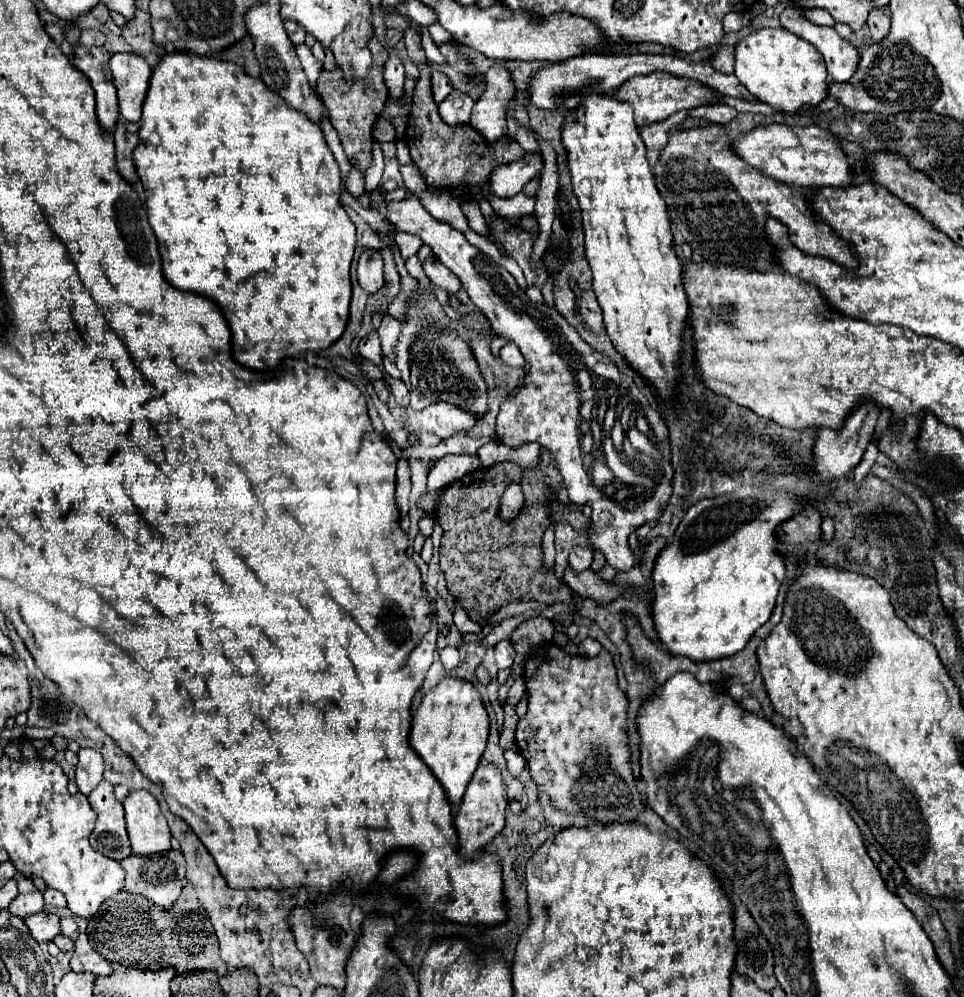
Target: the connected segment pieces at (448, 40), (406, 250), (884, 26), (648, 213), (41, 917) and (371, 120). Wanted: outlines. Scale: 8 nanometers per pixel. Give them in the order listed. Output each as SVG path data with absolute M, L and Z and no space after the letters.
M439 22L431 24L427 30L429 30L431 38L435 40L435 44L453 44L453 46L459 46L459 44L455 42L455 38L451 38L451 34L447 34Z
M397 232L395 234L395 242L399 244L399 252L401 252L401 258L403 260L407 260L409 256L413 256L413 254L417 254L417 250L421 248L421 240L419 238L415 238L415 236L411 236L411 234L403 234L403 232Z
M871 8L869 18L867 18L867 26L869 26L871 38L875 42L883 40L889 30L889 14L885 12L885 8Z
M589 94L589 96L583 96L581 104L571 110L571 116L569 120L563 122L561 126L561 142L567 150L567 166L569 166L569 172L571 172L571 184L573 184L573 192L579 200L579 206L581 206L581 214L583 214L583 230L585 230L585 256L587 256L587 262L591 266L591 272L593 272L593 290L595 290L595 296L597 296L597 302L603 310L603 320L605 320L605 328L607 328L607 334L613 342L613 346L627 358L627 362L643 376L647 378L659 392L661 398L669 400L673 396L673 386L675 386L675 380L679 378L679 350L681 350L681 336L683 336L683 328L685 328L685 318L687 318L687 310L689 310L689 304L687 304L687 296L683 292L683 286L681 286L681 264L679 264L679 258L673 250L673 234L671 234L671 228L669 228L669 216L667 216L667 206L655 186L655 178L653 178L653 172L649 168L649 162L647 162L647 148L641 140L641 134L639 134L639 126L635 124L633 120L633 110L631 110L631 102L619 102L615 96L609 96L609 94Z
M37 912L29 914L25 920L25 926L29 928L31 936L37 942L49 942L59 934L59 916L49 912Z
M371 38L371 54L373 54L373 68L371 68L371 78L367 78L367 82L343 82L343 76L339 74L339 70L321 72L317 80L317 94L323 98L325 106L329 108L331 124L339 134L343 150L347 158L355 162L361 174L365 174L373 162L371 150L373 150L375 140L373 140L371 130L389 98L389 90L383 80L383 68L385 68L385 62L389 60L389 52L379 44L377 38Z

